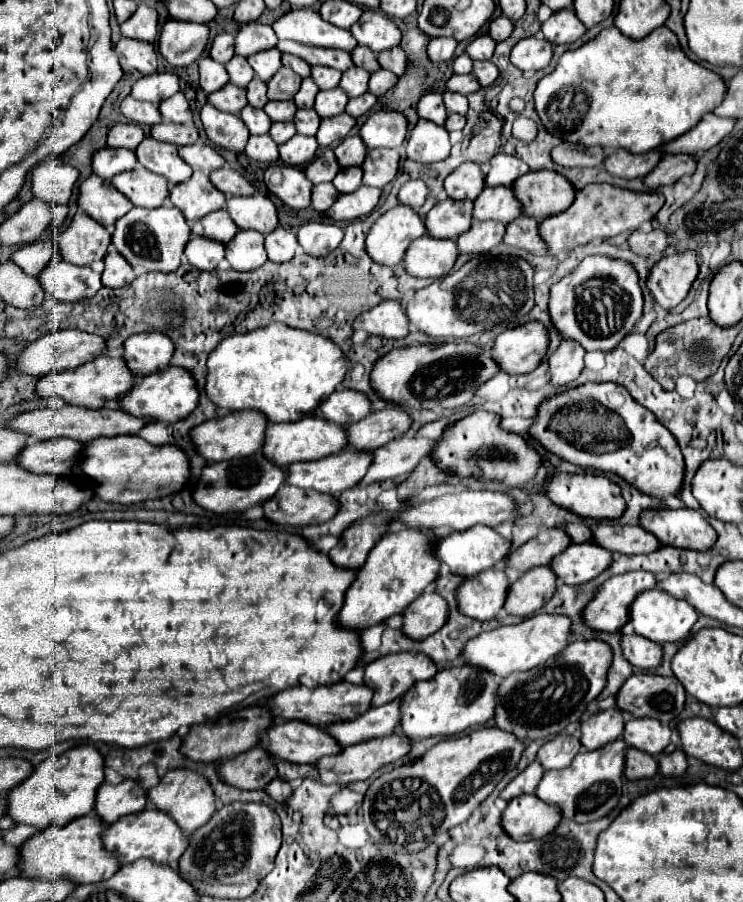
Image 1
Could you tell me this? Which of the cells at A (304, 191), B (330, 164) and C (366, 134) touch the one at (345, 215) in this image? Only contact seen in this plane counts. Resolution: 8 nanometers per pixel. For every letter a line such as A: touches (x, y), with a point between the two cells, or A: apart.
A: apart
B: apart
C: apart

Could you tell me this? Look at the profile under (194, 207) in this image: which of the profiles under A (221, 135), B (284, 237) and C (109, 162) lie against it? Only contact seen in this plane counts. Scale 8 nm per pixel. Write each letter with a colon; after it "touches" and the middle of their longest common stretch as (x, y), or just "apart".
A: apart
B: apart
C: apart

